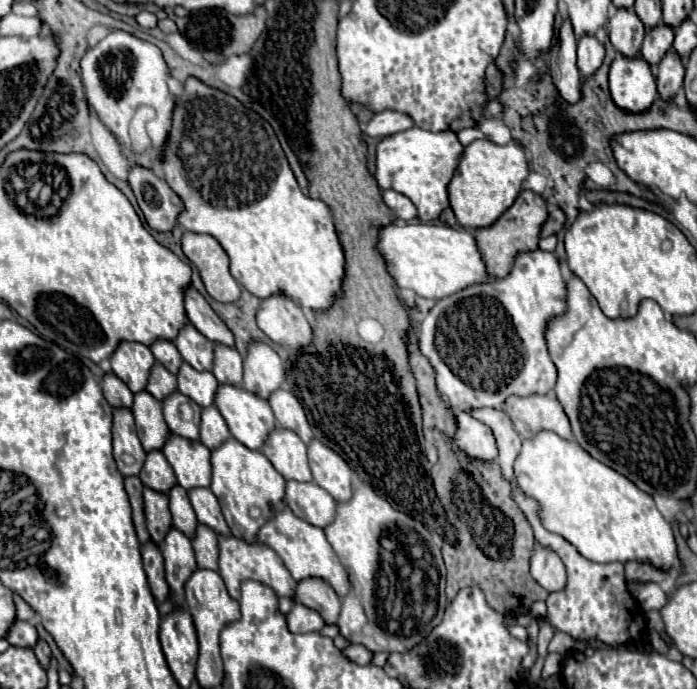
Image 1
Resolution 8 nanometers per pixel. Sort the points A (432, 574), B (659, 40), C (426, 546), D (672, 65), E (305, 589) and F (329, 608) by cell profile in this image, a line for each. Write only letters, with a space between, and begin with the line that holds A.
A C
B
D
E F

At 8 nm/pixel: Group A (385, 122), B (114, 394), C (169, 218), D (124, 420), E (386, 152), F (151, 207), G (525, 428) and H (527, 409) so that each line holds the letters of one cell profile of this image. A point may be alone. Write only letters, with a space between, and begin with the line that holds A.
A
B
C F
D
E
G H

